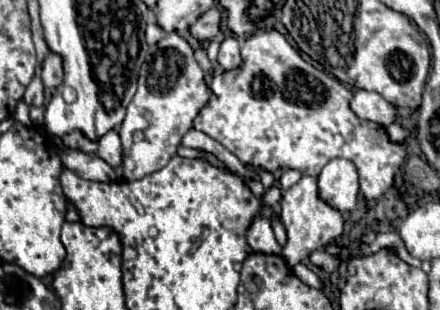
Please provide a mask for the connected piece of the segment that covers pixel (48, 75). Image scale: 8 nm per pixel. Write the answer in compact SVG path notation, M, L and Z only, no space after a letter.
M48 54L48 58L42 64L42 82L46 88L56 88L60 86L64 78L64 68L62 68L62 58L58 54Z

